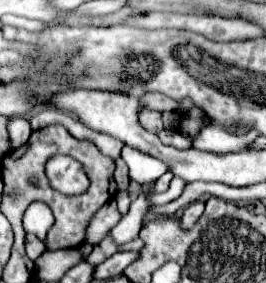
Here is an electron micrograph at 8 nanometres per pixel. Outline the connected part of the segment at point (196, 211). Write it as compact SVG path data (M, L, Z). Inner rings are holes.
M201 200L191 202L191 204L185 208L183 216L181 216L181 224L183 224L183 228L193 226L193 224L195 224L195 220L203 214L203 208L205 208L205 202L201 202Z

